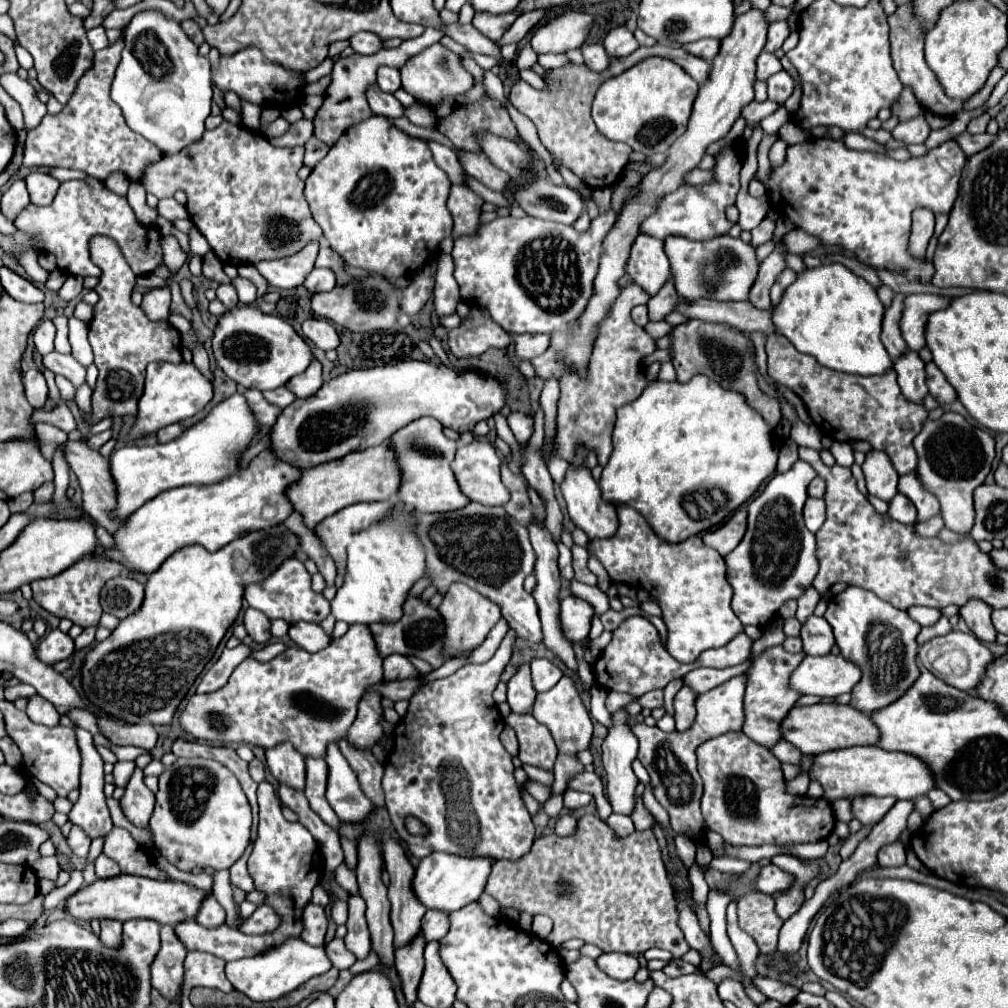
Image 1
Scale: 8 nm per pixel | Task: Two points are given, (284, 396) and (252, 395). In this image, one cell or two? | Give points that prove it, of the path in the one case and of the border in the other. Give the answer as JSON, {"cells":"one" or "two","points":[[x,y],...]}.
{"cells":"two","points":[[262,390],[262,396],[271,405],[276,405],[276,408],[282,410]]}

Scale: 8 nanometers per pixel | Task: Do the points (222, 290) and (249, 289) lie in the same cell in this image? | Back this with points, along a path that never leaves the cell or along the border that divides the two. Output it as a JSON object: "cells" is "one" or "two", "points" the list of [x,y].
{"cells":"two","points":[[232,284],[234,285],[234,288],[237,290],[238,300],[240,301],[241,305]]}

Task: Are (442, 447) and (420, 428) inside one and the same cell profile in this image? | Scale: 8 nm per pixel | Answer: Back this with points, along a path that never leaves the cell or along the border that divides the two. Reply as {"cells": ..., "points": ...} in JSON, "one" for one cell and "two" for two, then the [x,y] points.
{"cells":"one","points":[[429,439]]}

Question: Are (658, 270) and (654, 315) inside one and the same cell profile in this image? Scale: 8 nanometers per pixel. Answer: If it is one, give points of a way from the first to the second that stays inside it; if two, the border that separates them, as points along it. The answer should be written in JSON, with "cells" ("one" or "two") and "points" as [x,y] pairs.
{"cells":"two","points":[[651,296],[658,293],[658,290],[661,289],[661,287],[666,283],[666,280],[671,275]]}

